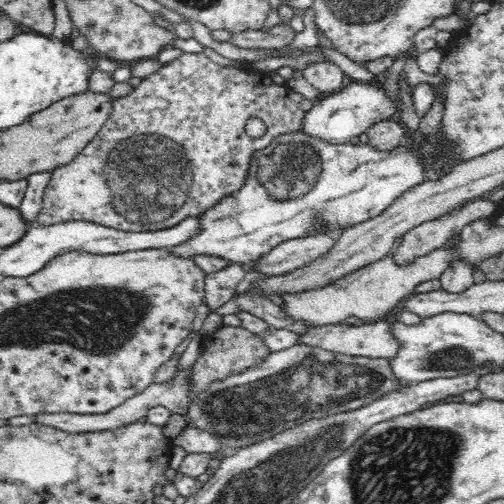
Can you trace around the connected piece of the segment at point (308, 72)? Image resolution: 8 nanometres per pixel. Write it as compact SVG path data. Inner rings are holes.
M319 62L305 68L302 72L314 89L328 95L340 92L348 82L345 73L334 62Z

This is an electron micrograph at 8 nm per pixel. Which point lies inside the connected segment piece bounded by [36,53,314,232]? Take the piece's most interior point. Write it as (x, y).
(175, 147)

